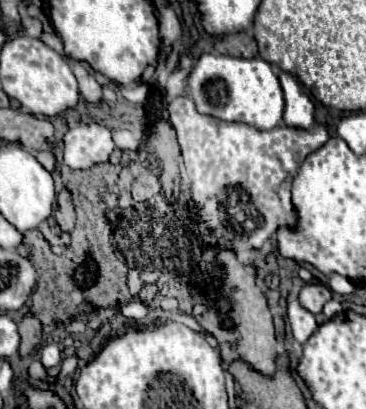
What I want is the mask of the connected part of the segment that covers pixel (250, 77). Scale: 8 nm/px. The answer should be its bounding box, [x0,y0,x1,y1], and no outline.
[188,53,284,131]

